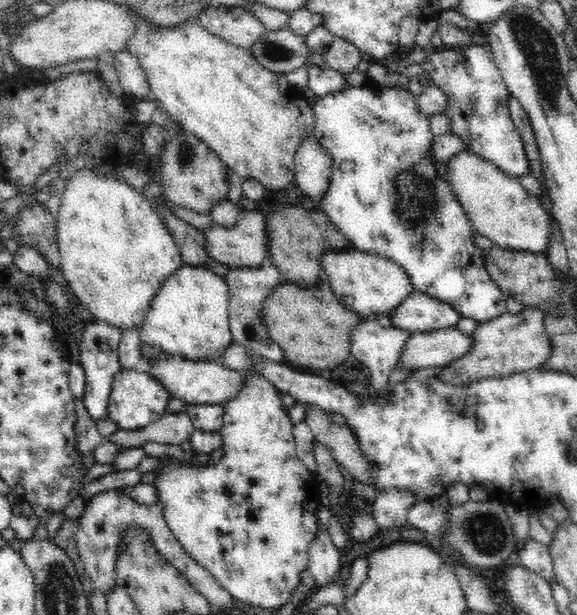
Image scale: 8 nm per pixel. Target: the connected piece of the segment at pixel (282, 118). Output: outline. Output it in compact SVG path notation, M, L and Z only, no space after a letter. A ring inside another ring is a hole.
M188 19L186 24L176 26L176 28L157 27L146 23L137 26L134 35L131 36L131 43L128 45L127 51L133 54L140 63L146 80L148 81L150 90L158 100L158 104L163 110L174 119L180 122L182 128L190 134L201 138L216 154L220 157L227 167L230 167L242 177L242 180L256 179L262 183L264 188L270 190L283 190L295 184L295 154L298 151L299 144L307 138L308 135L314 135L315 132L315 112L312 107L312 98L302 88L290 84L286 79L286 73L276 73L260 66L249 49L238 48L233 44L224 42L217 36L210 34L206 28L202 26L199 19Z

